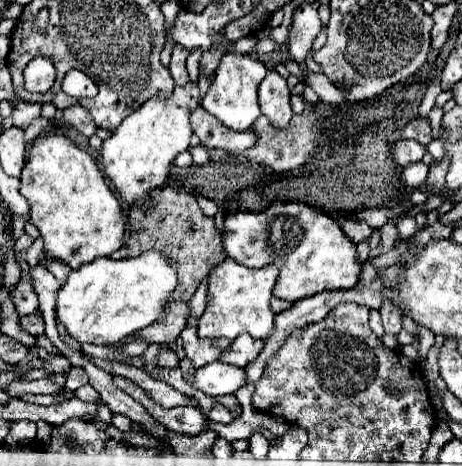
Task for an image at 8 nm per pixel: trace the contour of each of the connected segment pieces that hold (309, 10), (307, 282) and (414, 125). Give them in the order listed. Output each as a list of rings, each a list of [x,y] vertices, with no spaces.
[[[301,3],[293,13],[293,23],[289,29],[289,57],[297,63],[303,63],[307,53],[313,49],[319,31],[321,21],[317,9],[313,9],[309,3]]]
[[[273,203],[263,213],[229,215],[223,229],[223,247],[231,259],[245,267],[275,263],[281,271],[275,297],[291,303],[321,291],[351,289],[357,285],[363,269],[355,243],[351,243],[341,227],[329,215],[303,203]]]
[[[421,117],[421,119],[413,119],[409,121],[405,127],[403,127],[403,133],[401,133],[403,139],[415,139],[419,141],[421,145],[427,145],[433,137],[431,137],[431,127],[429,127],[429,119]]]

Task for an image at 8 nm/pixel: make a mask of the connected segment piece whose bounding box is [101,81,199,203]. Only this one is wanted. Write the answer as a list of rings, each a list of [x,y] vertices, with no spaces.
[[[197,83],[177,85],[169,99],[149,99],[139,111],[129,115],[121,127],[113,131],[109,139],[103,141],[101,157],[105,175],[111,179],[115,189],[127,203],[143,201],[147,193],[165,183],[171,161],[189,147],[193,135],[189,113],[199,105],[199,87]]]

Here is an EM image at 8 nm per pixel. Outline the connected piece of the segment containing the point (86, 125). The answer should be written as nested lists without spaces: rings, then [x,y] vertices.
[[[73,105],[69,109],[63,111],[63,119],[73,125],[79,133],[83,133],[85,137],[91,137],[95,131],[97,131],[97,125],[95,121],[91,119],[91,115],[81,107],[81,105]]]

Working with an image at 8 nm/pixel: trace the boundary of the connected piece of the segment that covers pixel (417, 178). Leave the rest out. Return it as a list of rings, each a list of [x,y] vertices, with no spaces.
[[[422,161],[411,163],[409,167],[401,169],[401,181],[405,183],[405,187],[417,189],[425,183],[427,174],[428,166]]]

